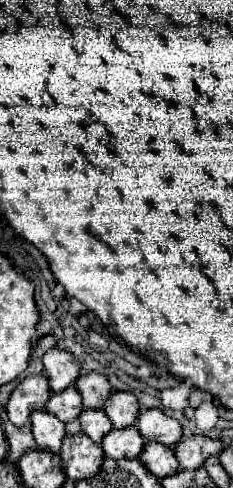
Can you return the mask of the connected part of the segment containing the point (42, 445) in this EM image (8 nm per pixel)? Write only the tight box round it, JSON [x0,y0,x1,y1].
[30,411,66,453]

